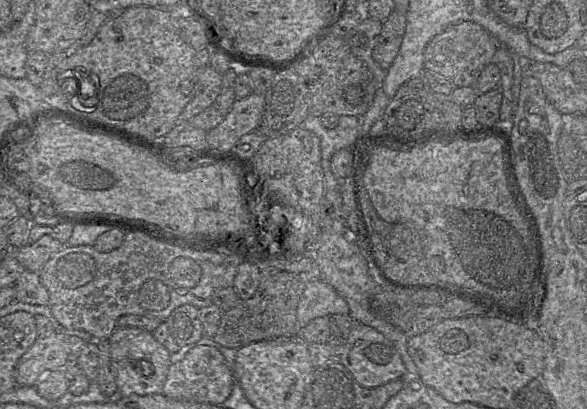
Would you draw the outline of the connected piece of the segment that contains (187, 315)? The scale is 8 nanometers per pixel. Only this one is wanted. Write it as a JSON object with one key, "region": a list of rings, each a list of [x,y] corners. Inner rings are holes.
{"region":[[[184,304],[177,307],[164,322],[180,347],[195,343],[204,337],[199,308],[194,305]]]}

